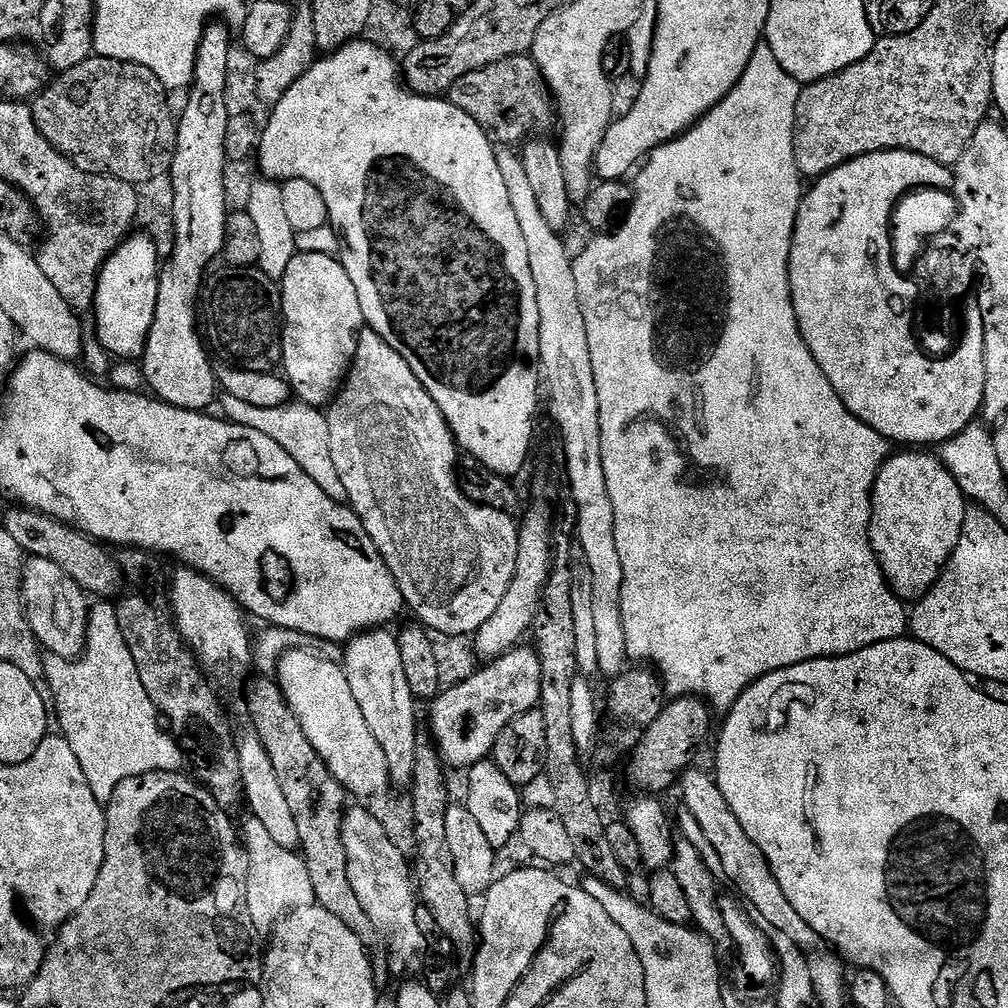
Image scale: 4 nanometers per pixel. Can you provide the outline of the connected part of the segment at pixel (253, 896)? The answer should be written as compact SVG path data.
M248 818L244 828L242 824L242 847L248 858L248 905L257 929L275 929L288 913L316 903L314 885L310 883L310 870L306 870L303 855L299 851L278 846L278 842L274 842L274 837L266 830L266 826L262 826L262 822Z

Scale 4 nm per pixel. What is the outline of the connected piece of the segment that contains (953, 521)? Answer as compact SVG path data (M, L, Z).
M924 450L897 452L881 466L872 487L868 542L892 591L905 602L915 602L931 590L958 546L966 497L939 455L927 456Z

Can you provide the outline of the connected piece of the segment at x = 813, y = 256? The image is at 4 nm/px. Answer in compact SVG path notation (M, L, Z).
M875 152L854 158L842 166L827 172L825 176L819 177L812 189L803 193L800 209L796 215L796 225L792 235L792 245L790 246L790 262L788 263L788 277L790 278L790 294L794 302L794 314L800 327L802 338L806 346L810 346L810 354L814 354L814 362L822 366L822 374L834 386L838 398L870 430L878 430L896 446L928 446L924 444L933 444L939 446L945 444L948 440L953 440L962 430L966 430L981 415L984 406L984 387L986 386L986 362L982 359L982 334L975 327L968 331L966 338L966 347L960 350L957 356L952 356L952 364L942 364L940 372L928 372L928 364L920 364L918 354L914 354L913 348L904 348L904 335L906 335L906 306L908 305L908 290L897 283L894 274L890 274L890 265L888 264L887 240L882 234L884 222L888 218L888 204L890 198L895 198L898 191L903 190L906 182L918 181L937 181L939 184L948 181L954 175L951 167L934 162L922 154L913 152Z

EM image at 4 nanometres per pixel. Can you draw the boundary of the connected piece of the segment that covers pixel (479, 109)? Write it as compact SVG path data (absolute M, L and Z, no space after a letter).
M528 54L502 58L502 62L474 70L466 74L466 78L458 78L447 92L447 99L458 106L458 110L470 114L493 145L523 145L533 134L548 134L551 128L553 131L558 120L552 91L548 89L544 75L534 72L535 64Z

